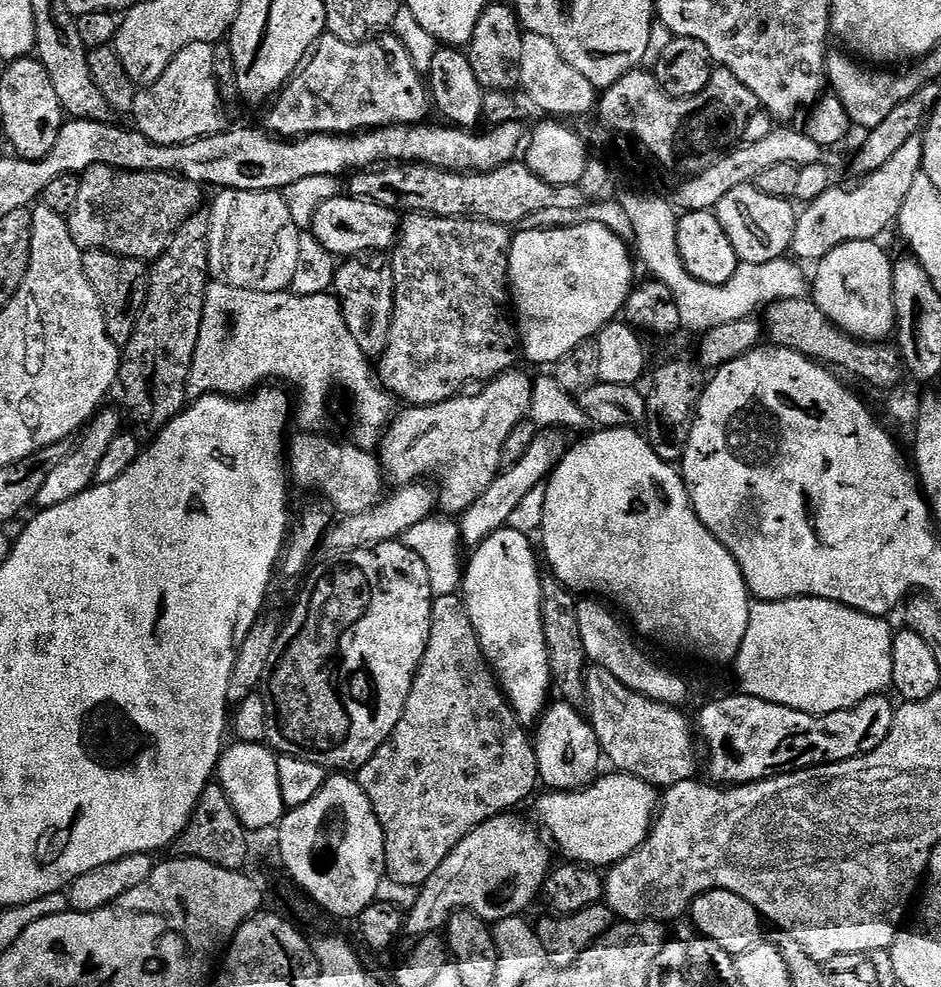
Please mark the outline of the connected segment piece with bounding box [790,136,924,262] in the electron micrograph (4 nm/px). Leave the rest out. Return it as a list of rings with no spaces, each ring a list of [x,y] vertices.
[[[920,136],[910,138],[886,166],[874,170],[874,174],[855,181],[853,188],[833,186],[818,199],[807,205],[805,212],[796,217],[796,229],[790,249],[797,261],[812,260],[819,262],[830,250],[851,240],[876,240],[888,227],[897,223],[902,206],[906,202],[906,194],[910,194],[910,186],[914,186],[914,178],[922,175],[924,167],[924,142]]]

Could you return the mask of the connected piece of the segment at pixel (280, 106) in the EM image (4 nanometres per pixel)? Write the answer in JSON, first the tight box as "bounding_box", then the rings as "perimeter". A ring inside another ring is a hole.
{"bounding_box":[267,34,430,138],"perimeter":[[[384,34],[367,43],[351,44],[325,35],[296,75],[275,97],[276,108],[268,112],[267,131],[277,138],[301,136],[351,136],[391,124],[419,124],[427,121],[430,112],[430,89],[421,69],[410,58],[406,46],[394,34]]]}

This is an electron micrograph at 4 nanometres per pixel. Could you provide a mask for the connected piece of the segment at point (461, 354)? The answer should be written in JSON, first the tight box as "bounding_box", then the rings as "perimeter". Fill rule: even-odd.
{"bounding_box":[378,212,518,406],"perimeter":[[[414,212],[403,217],[400,235],[390,252],[390,257],[392,256],[390,271],[396,287],[396,296],[389,328],[389,344],[386,346],[385,352],[378,358],[380,381],[395,396],[397,401],[405,400],[403,403],[408,406],[441,404],[442,401],[451,400],[456,396],[466,382],[495,380],[502,373],[517,367],[518,332],[514,327],[513,317],[510,315],[510,285],[508,282],[508,255],[510,254],[512,237],[513,233],[503,224],[473,220],[466,216],[442,218],[441,216],[425,216],[422,212]]]}

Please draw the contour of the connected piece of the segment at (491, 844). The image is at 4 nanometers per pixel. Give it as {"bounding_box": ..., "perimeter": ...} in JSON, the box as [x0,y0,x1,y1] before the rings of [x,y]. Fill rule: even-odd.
{"bounding_box":[405,813,551,938],"perimeter":[[[515,813],[488,819],[472,830],[420,886],[417,900],[405,917],[405,933],[412,938],[435,935],[457,910],[473,912],[490,924],[521,915],[535,896],[537,899],[551,868],[549,850]]]}

